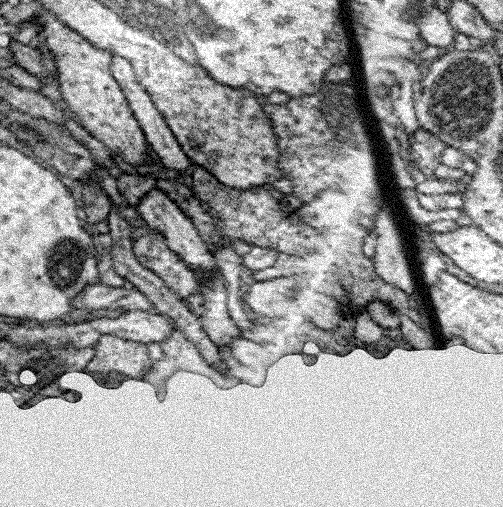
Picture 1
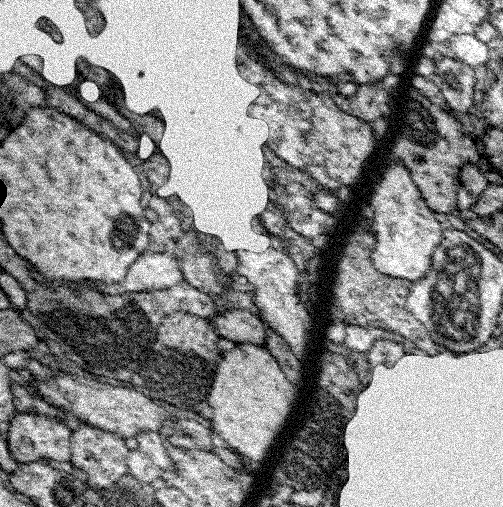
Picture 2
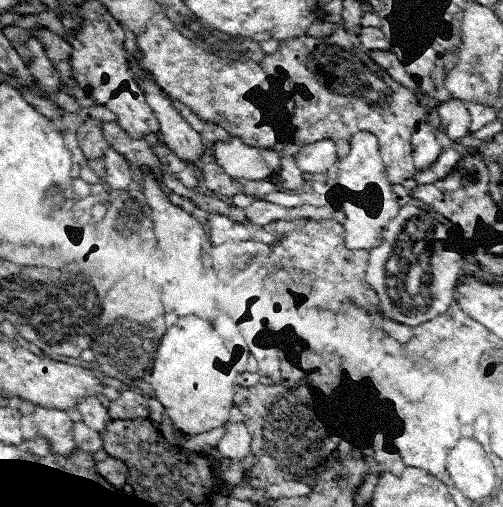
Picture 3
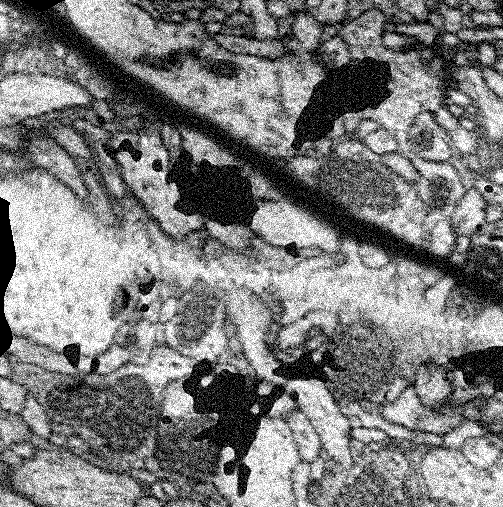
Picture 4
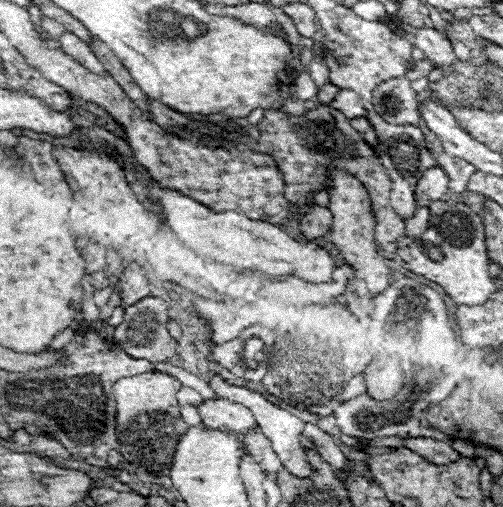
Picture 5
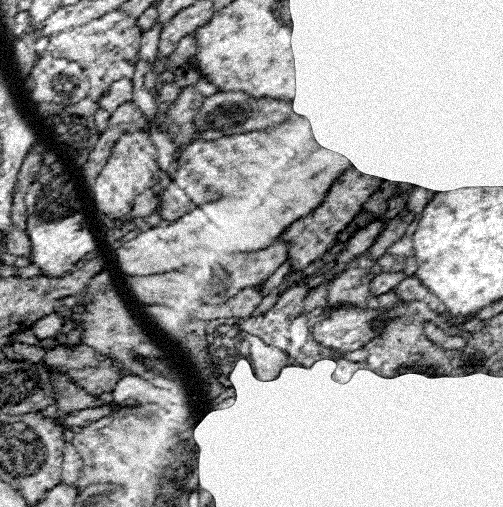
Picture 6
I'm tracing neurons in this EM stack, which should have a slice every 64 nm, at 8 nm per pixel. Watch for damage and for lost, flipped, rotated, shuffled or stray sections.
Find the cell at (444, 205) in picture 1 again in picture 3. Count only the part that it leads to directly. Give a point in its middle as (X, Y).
(448, 157)

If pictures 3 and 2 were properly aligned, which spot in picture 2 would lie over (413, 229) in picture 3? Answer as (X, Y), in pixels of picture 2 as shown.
(458, 259)

